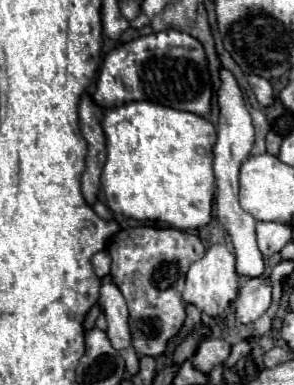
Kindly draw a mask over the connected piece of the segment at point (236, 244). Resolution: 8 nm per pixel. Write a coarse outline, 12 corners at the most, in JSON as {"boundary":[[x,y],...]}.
{"boundary":[[221,70],[215,144],[217,218],[239,276],[263,276],[255,220],[239,206],[239,168],[253,124]]}

